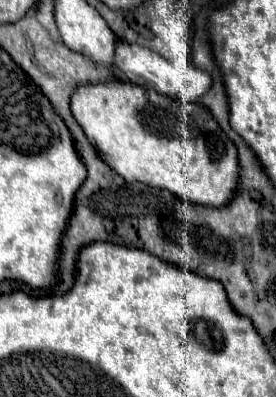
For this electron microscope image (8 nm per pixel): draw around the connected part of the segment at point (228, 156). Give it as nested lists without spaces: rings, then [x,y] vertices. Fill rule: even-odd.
[[[109,82],[79,86],[71,96],[71,112],[99,156],[127,182],[143,182],[147,186],[169,190],[191,204],[213,208],[223,208],[233,200],[239,186],[237,146],[233,146],[203,104],[177,102],[175,98],[171,100],[131,82]]]

